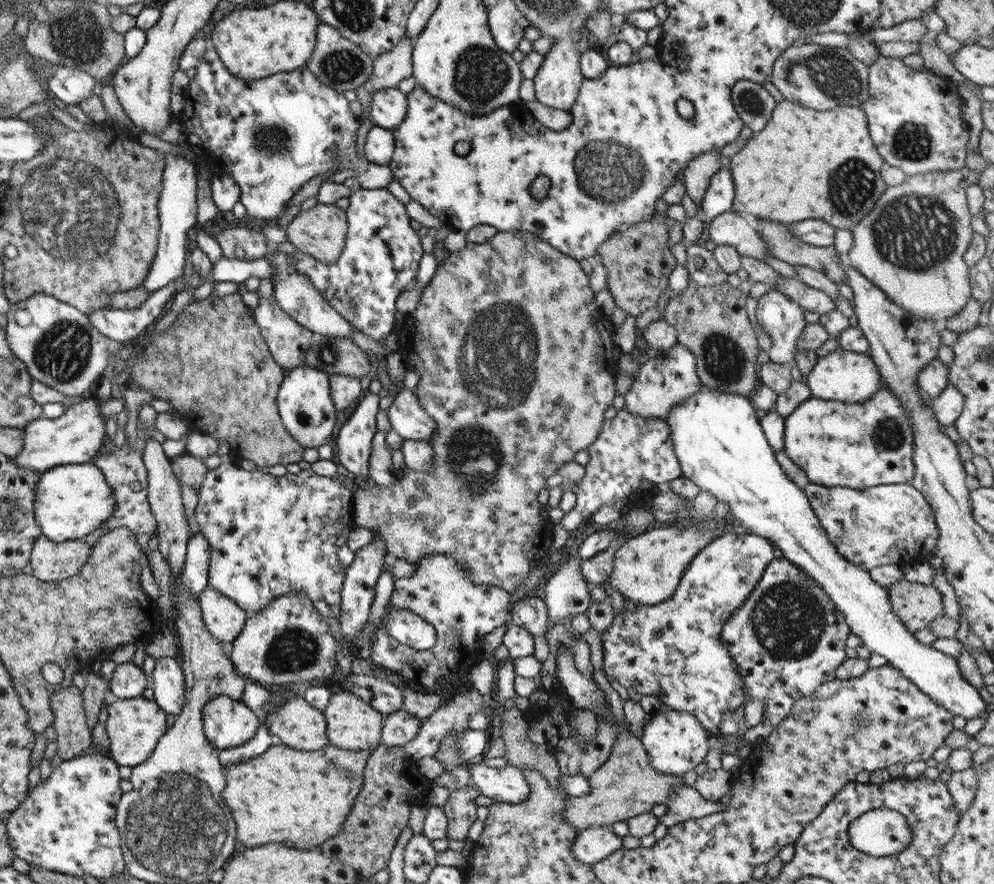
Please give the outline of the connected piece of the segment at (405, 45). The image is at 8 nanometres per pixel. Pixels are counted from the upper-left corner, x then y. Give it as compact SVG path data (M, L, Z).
M404 34L392 48L373 58L371 74L355 90L356 100L361 105L360 119L369 118L369 99L373 92L397 87L403 78L411 76L411 52L412 41Z

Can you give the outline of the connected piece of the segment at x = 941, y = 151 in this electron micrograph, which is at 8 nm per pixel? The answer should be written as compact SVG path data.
M879 55L868 66L868 95L859 109L865 113L867 130L879 156L906 176L957 170L965 164L969 132L962 119L956 84L935 82L933 78L925 66L916 70L891 57Z

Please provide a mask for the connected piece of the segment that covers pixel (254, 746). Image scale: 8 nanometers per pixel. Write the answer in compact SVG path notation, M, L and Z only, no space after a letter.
M261 724L257 727L257 731L253 733L253 737L243 744L234 747L227 747L227 749L219 749L217 758L221 766L233 765L251 759L267 750L271 745L276 743L276 739L269 734L267 727Z

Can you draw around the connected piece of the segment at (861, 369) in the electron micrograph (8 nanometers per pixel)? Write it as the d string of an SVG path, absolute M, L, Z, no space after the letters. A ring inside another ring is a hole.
M838 348L825 356L817 357L811 368L805 376L804 383L810 397L815 399L858 404L870 398L881 386L877 367L867 354L857 354Z

